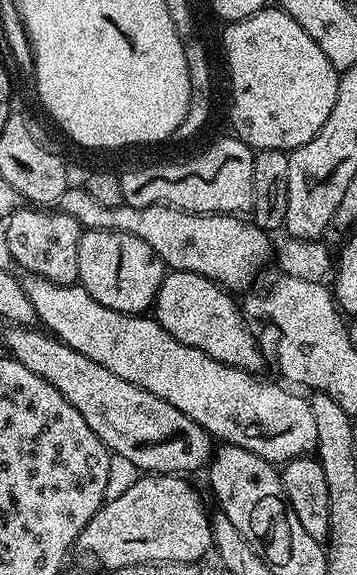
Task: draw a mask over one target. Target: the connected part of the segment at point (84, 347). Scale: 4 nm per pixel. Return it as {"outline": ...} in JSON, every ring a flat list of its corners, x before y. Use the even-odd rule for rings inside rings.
{"outline":[[32,275,25,280,24,286,26,296,34,306,37,322,55,339,67,343,76,349,76,353,84,353,84,357,104,365,104,369,116,373,116,377,124,377,124,381,132,381,132,385,140,385,140,389,148,389,148,393,156,393,156,397,168,401,168,405,176,405,180,413,192,417,192,421,199,423,215,440,231,447,248,449,248,453,256,453,256,457,264,457,275,465,310,455,315,450,316,421,312,421,310,400,305,394,287,389,281,382,269,383,261,379,261,374,221,363,200,349,192,349,192,345,176,341,176,337,172,337,172,333,165,331,152,317,125,315,116,309,108,309,108,305,100,305,100,301,96,301,96,297,89,295,80,285,60,285]]}

